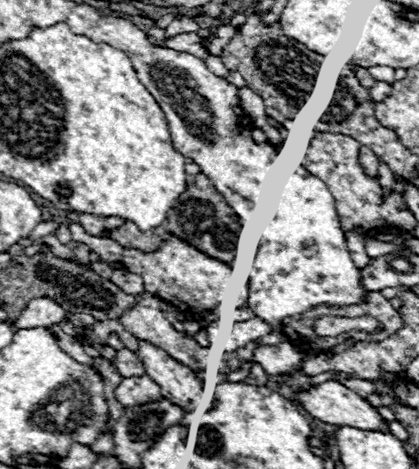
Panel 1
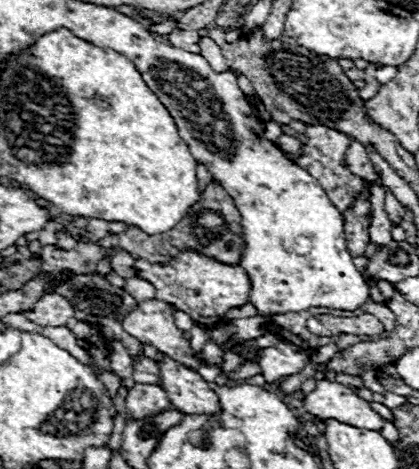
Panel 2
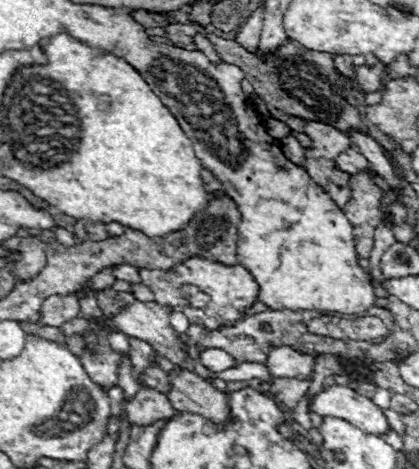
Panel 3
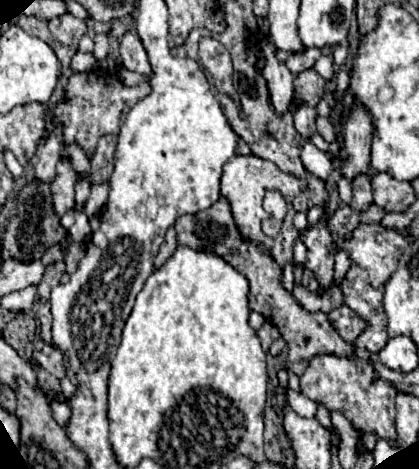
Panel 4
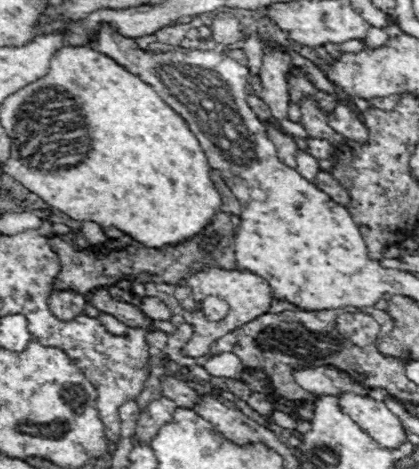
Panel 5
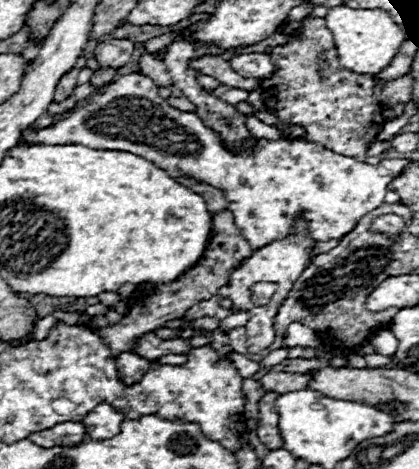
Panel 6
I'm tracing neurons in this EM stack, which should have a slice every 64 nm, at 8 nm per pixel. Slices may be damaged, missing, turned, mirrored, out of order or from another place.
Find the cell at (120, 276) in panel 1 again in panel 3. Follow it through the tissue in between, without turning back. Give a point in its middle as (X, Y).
(140, 291)

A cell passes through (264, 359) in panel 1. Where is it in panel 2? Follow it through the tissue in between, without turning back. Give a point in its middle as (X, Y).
(281, 360)

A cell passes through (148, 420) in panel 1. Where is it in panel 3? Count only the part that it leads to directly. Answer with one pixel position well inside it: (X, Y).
(136, 455)

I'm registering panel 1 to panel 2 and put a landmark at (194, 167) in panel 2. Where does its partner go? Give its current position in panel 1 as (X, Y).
(186, 164)

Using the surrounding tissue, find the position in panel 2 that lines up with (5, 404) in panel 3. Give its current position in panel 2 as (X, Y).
(5, 404)

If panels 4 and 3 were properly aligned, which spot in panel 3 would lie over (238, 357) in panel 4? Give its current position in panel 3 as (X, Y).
(90, 196)

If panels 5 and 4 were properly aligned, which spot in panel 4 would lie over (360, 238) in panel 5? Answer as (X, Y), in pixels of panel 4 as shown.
(136, 103)

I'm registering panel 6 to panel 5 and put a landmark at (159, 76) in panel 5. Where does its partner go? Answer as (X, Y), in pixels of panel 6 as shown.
(80, 130)

